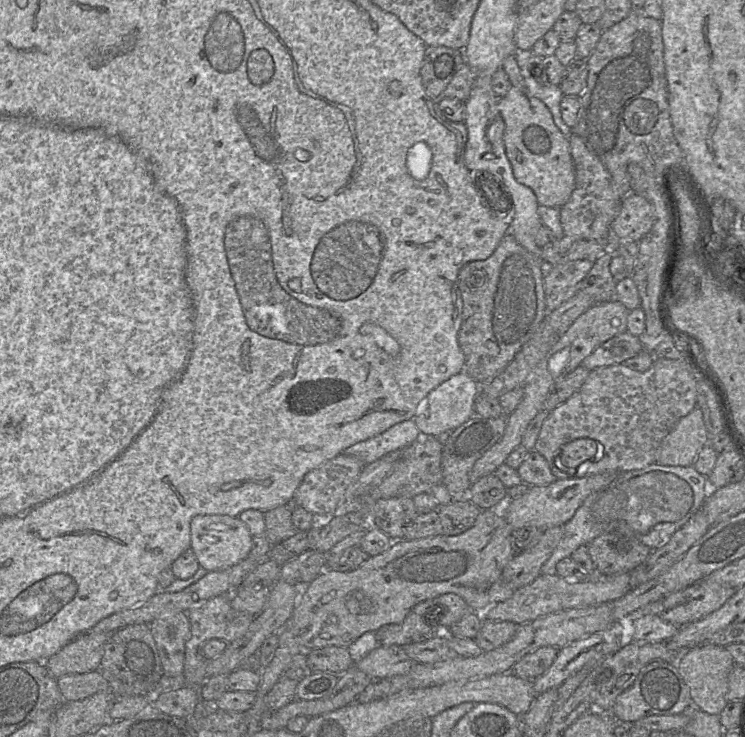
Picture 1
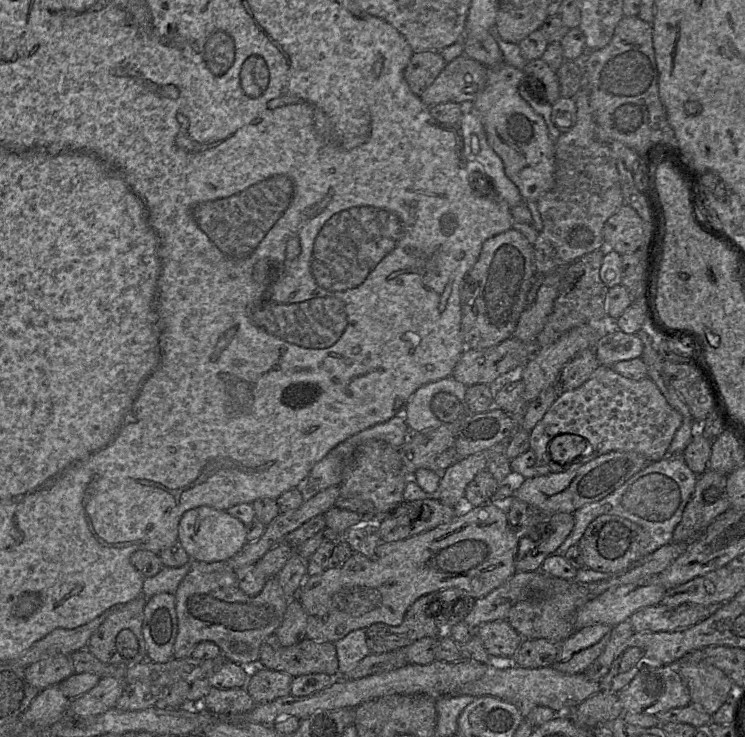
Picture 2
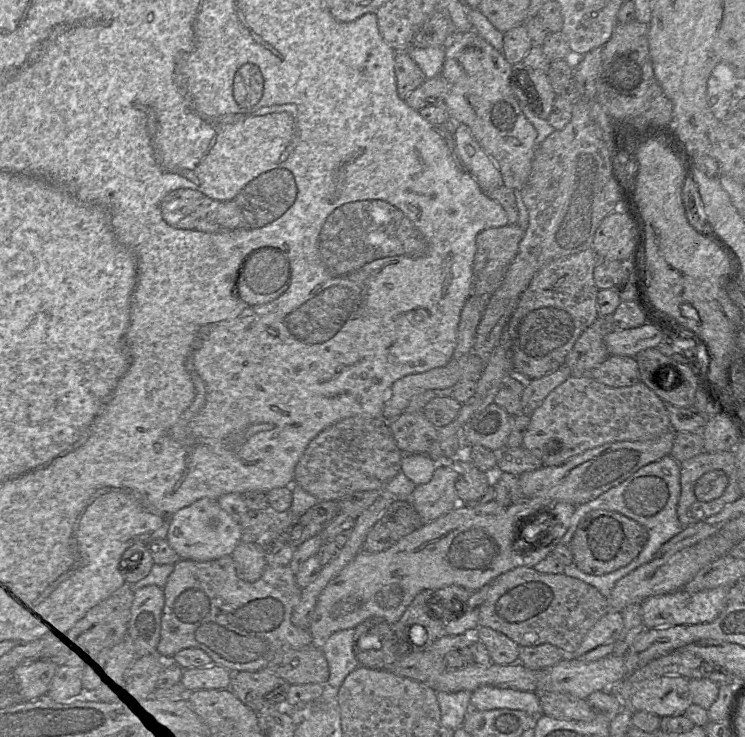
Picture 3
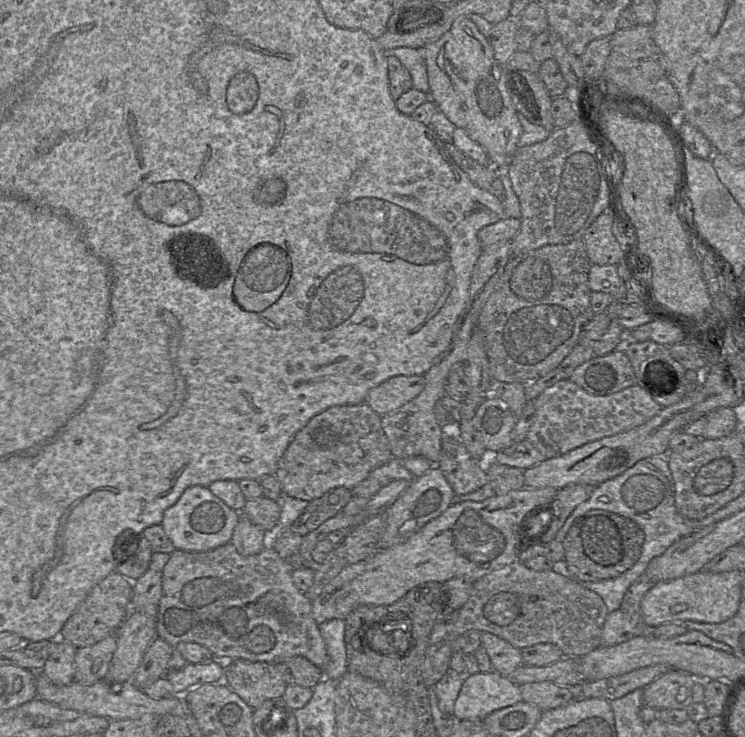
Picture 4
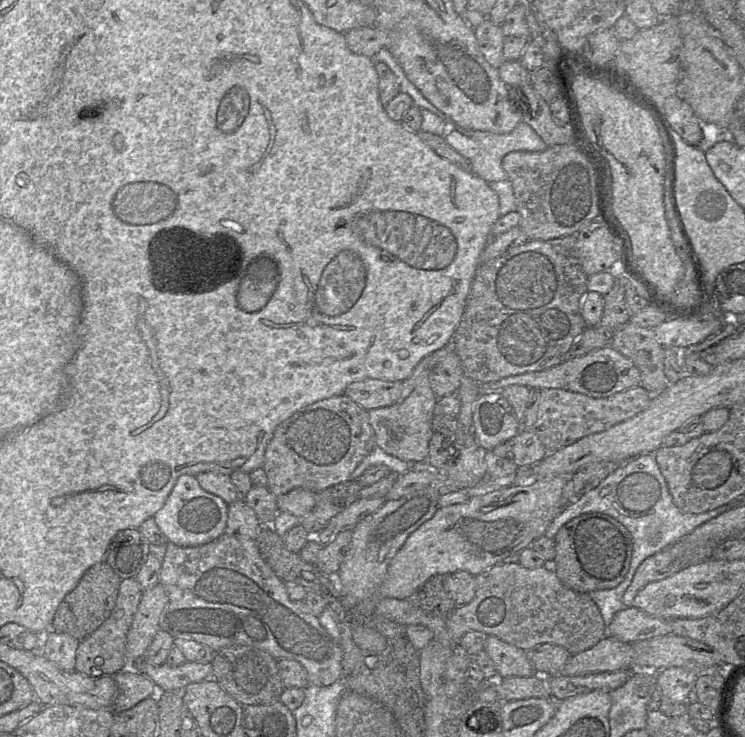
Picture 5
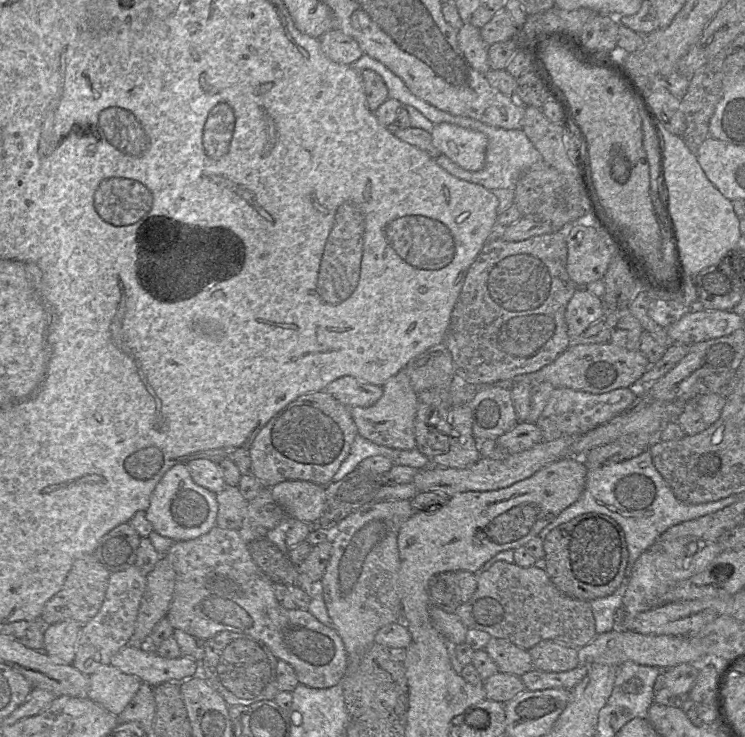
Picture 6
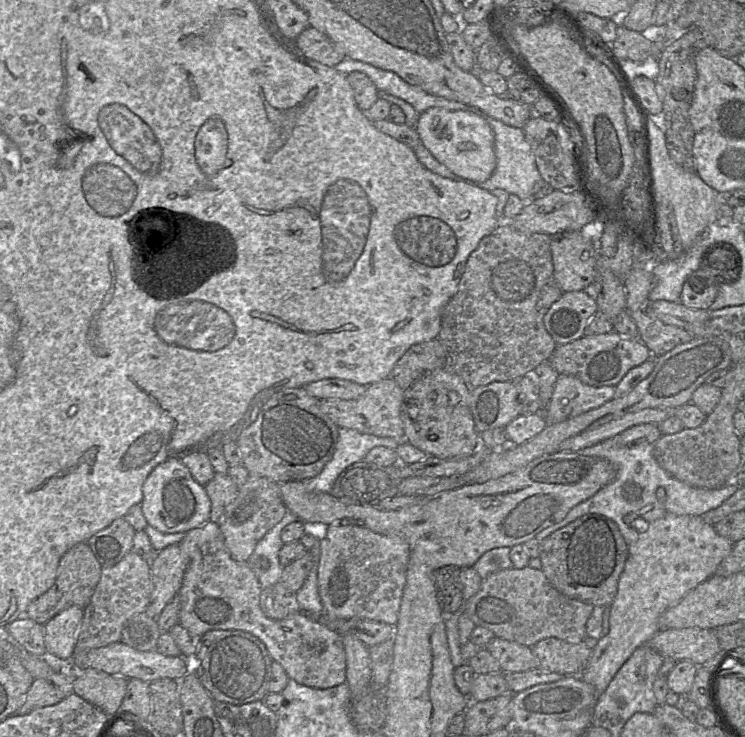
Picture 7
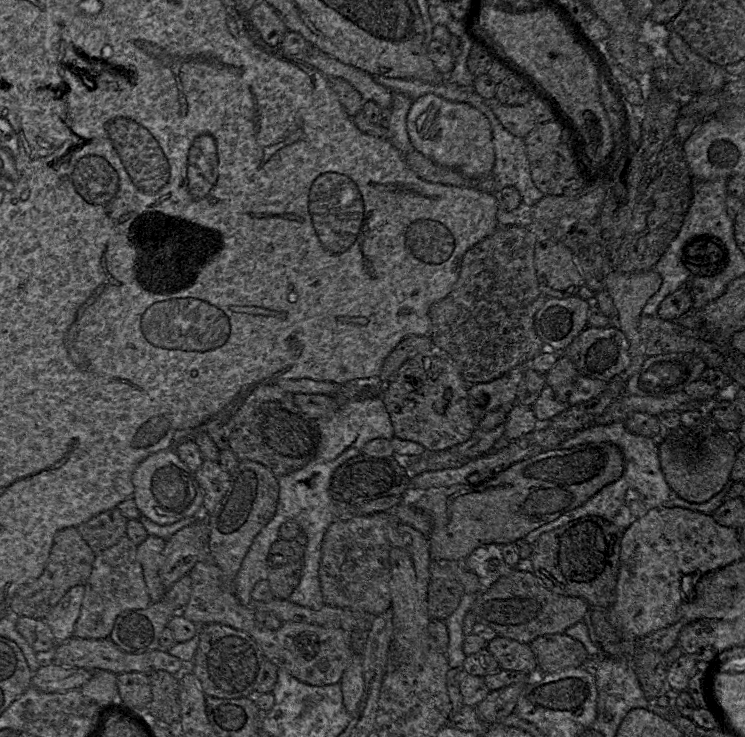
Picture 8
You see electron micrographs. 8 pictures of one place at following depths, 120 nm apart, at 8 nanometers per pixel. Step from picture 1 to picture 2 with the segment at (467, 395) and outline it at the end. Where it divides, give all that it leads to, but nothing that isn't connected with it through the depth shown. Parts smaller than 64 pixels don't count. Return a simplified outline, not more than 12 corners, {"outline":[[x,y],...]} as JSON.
{"outline":[[451,376],[413,393],[401,415],[412,433],[444,423],[431,410],[433,397],[449,393],[464,404],[466,385]]}

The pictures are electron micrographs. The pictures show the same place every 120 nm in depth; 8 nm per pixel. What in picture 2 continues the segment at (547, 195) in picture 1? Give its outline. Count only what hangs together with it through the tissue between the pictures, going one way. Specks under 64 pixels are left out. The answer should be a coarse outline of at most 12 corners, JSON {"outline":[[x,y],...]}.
{"outline":[[488,67],[472,103],[522,198],[555,183],[555,142],[521,97],[523,70]]}

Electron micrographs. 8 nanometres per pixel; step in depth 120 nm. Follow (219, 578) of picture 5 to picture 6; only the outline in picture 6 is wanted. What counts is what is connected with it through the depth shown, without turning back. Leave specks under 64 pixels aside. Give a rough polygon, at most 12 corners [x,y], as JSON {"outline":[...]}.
{"outline":[[237,530],[175,542],[166,614],[249,635],[301,684],[342,681],[336,630],[286,609]]}

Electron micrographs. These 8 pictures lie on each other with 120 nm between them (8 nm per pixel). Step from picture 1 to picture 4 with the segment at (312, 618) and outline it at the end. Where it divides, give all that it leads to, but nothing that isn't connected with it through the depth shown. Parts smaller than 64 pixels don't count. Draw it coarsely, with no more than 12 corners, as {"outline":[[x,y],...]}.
{"outline":[[559,489],[450,505],[343,570],[319,625],[425,582],[475,582],[541,542]]}

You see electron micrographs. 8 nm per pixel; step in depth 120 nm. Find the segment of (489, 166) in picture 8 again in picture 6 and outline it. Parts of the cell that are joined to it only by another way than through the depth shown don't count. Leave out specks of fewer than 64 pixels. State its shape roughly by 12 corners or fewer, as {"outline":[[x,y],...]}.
{"outline":[[451,123],[435,124],[434,146],[467,171],[485,166],[488,139]]}

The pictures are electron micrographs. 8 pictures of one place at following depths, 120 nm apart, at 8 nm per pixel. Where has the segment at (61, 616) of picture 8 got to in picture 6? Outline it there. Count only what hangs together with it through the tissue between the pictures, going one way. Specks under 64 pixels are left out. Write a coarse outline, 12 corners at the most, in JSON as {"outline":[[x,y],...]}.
{"outline":[[45,625],[43,650],[72,664],[82,626]]}

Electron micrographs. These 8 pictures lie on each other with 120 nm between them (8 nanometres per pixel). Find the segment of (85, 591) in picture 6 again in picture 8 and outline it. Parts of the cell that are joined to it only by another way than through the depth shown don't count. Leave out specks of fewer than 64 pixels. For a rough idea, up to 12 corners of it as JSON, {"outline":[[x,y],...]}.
{"outline":[[76,527],[54,536],[43,573],[16,591],[10,615],[45,619],[85,585],[96,554]]}

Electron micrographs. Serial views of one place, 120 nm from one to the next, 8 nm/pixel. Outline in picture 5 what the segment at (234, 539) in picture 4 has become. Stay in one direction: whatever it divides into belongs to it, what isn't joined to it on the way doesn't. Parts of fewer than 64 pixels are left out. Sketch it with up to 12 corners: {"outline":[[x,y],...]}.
{"outline":[[239,497],[228,504],[225,533],[255,540],[263,527]]}

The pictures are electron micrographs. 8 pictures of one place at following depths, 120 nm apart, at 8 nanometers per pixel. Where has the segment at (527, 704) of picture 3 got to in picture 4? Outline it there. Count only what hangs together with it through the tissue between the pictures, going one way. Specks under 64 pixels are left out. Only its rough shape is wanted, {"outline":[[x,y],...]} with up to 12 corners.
{"outline":[[497,672],[466,677],[452,715],[483,719],[521,701],[519,686]]}

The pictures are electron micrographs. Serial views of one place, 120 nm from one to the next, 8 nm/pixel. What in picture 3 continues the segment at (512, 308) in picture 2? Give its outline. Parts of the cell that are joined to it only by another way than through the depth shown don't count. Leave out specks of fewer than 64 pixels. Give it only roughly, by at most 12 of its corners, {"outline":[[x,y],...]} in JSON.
{"outline":[[518,225],[476,237],[473,293],[499,288],[524,235]]}

